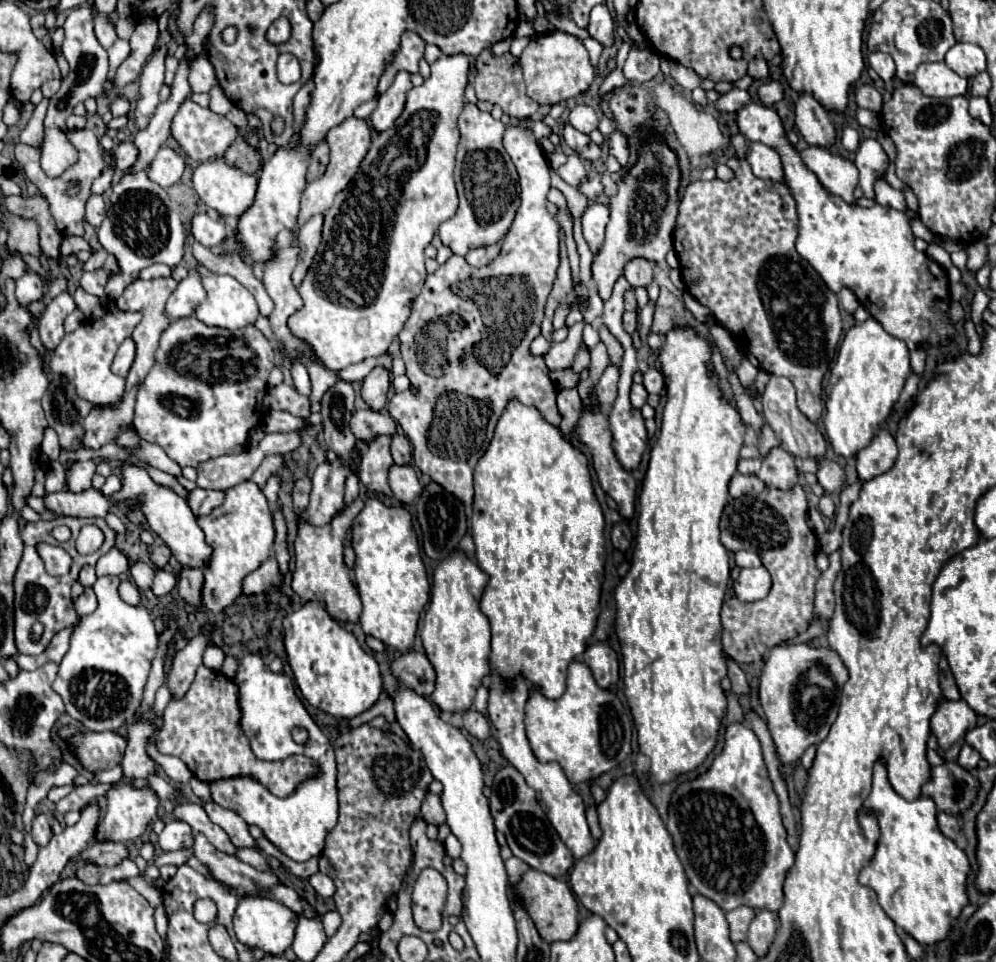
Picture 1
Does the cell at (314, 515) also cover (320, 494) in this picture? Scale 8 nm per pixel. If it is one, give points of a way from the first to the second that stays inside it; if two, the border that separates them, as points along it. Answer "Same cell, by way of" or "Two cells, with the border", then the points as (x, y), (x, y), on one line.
Same cell, by way of (316, 498)

